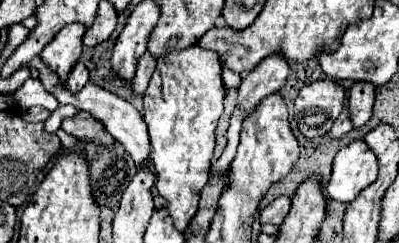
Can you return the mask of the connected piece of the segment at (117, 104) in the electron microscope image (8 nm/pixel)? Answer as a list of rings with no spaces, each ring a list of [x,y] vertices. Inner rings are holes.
[[[35,58],[29,66],[35,66],[35,68],[39,70],[39,78],[43,80],[43,86],[45,86],[61,104],[73,104],[73,106],[77,106],[79,110],[91,112],[95,118],[99,118],[99,120],[105,124],[107,132],[109,132],[117,142],[121,142],[121,144],[125,146],[125,150],[129,152],[129,156],[133,158],[133,162],[135,162],[135,166],[137,166],[139,170],[141,170],[141,166],[147,166],[147,164],[149,164],[149,160],[151,160],[151,158],[149,158],[151,144],[149,144],[147,124],[145,124],[143,116],[133,108],[131,102],[119,98],[119,96],[113,94],[113,92],[107,92],[107,90],[95,86],[93,82],[89,82],[89,84],[87,84],[81,92],[77,92],[77,94],[71,94],[67,88],[53,88],[53,86],[57,84],[57,76],[41,62],[41,58]]]

